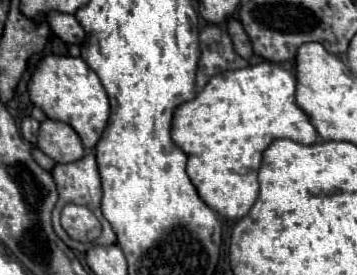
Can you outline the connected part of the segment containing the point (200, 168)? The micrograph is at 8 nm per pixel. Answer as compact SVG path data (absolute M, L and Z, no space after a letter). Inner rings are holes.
M257 63L215 75L205 89L173 115L173 141L187 153L187 173L201 199L227 219L249 213L259 195L257 173L265 149L277 139L317 143L317 129L295 103L297 77L277 63Z

